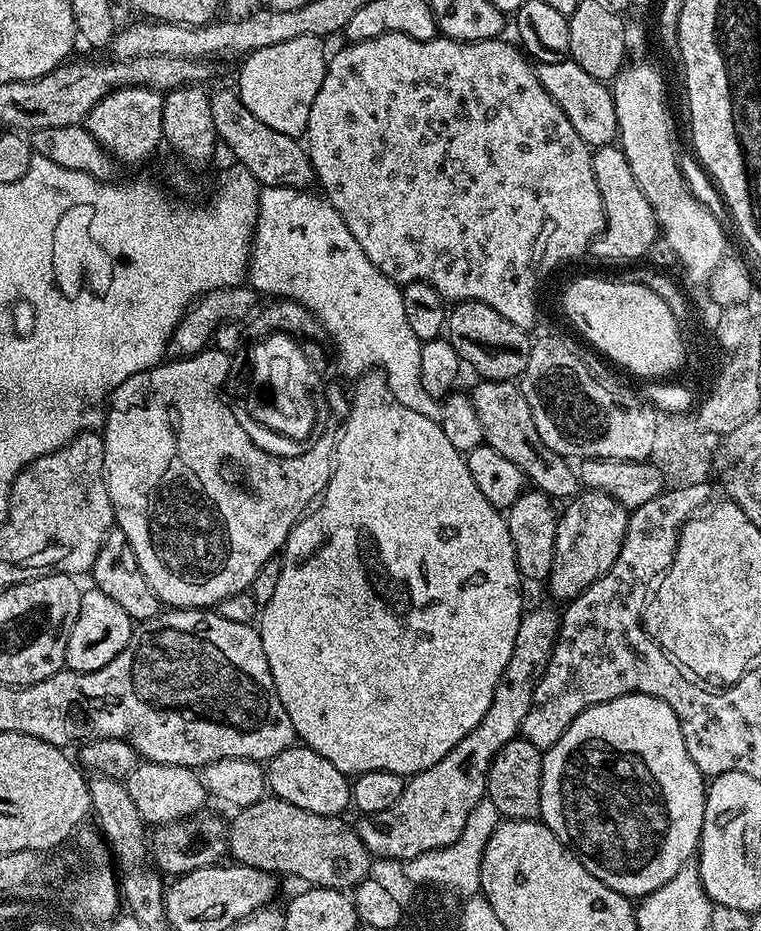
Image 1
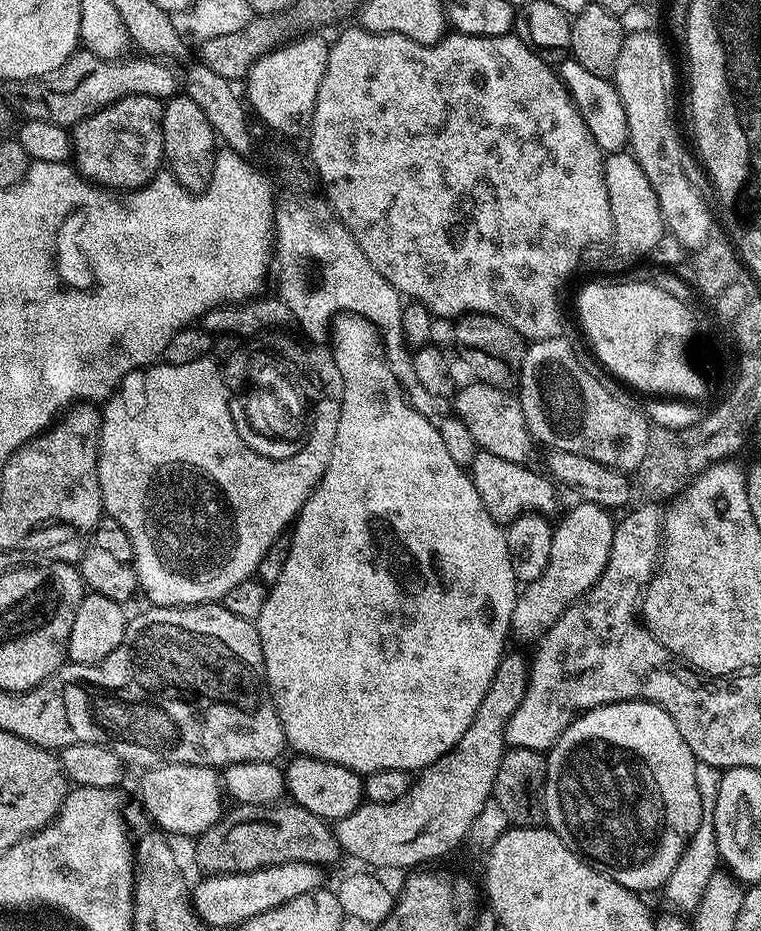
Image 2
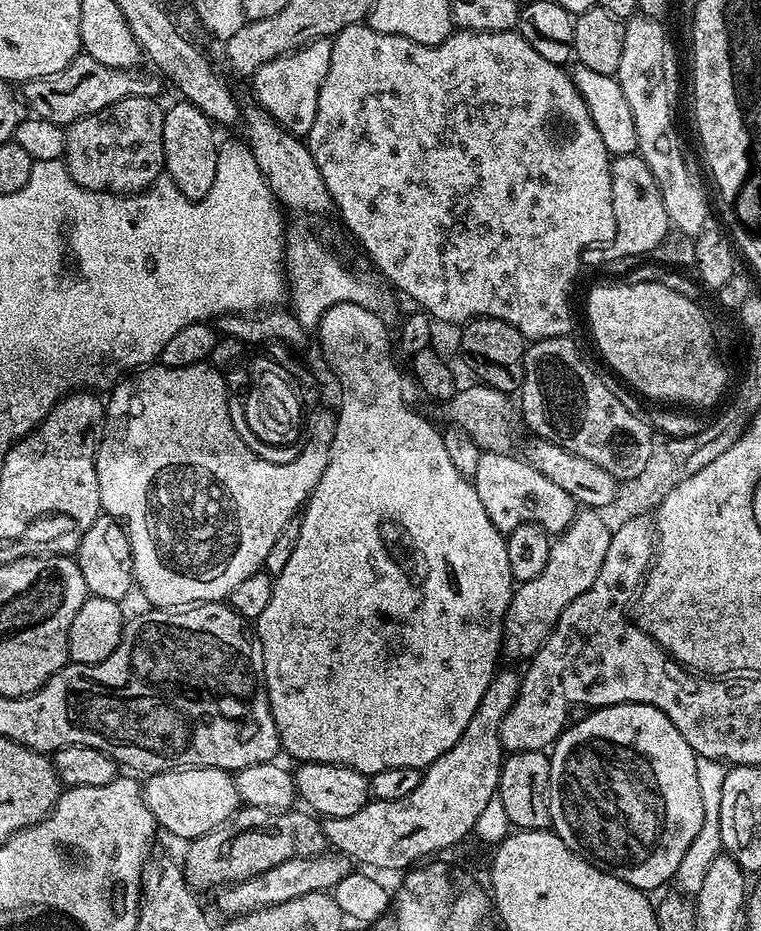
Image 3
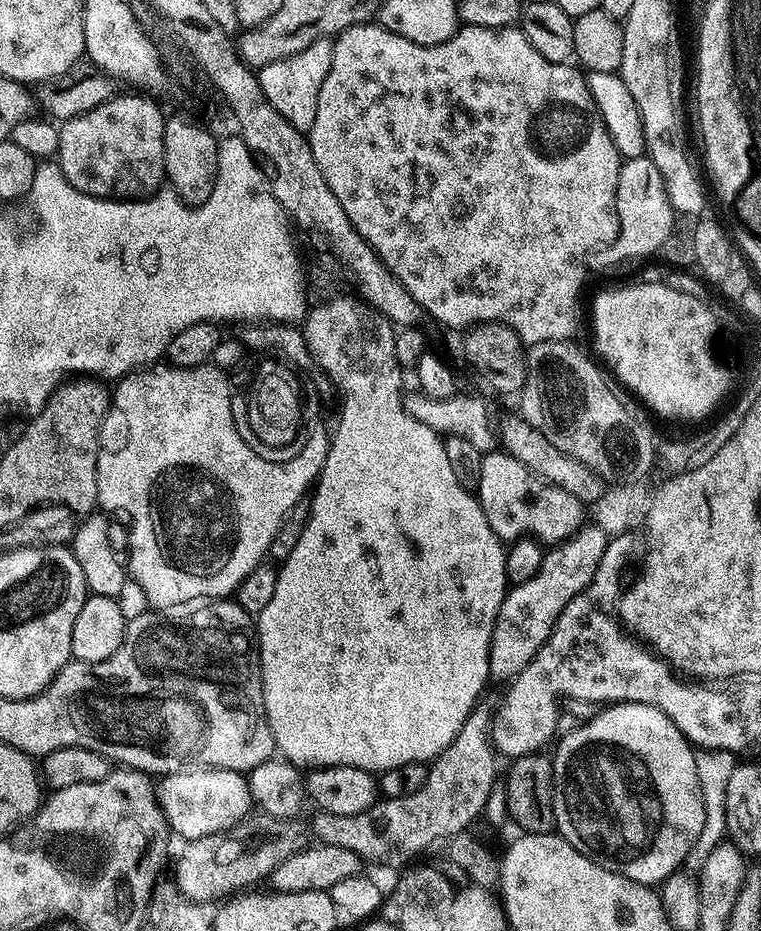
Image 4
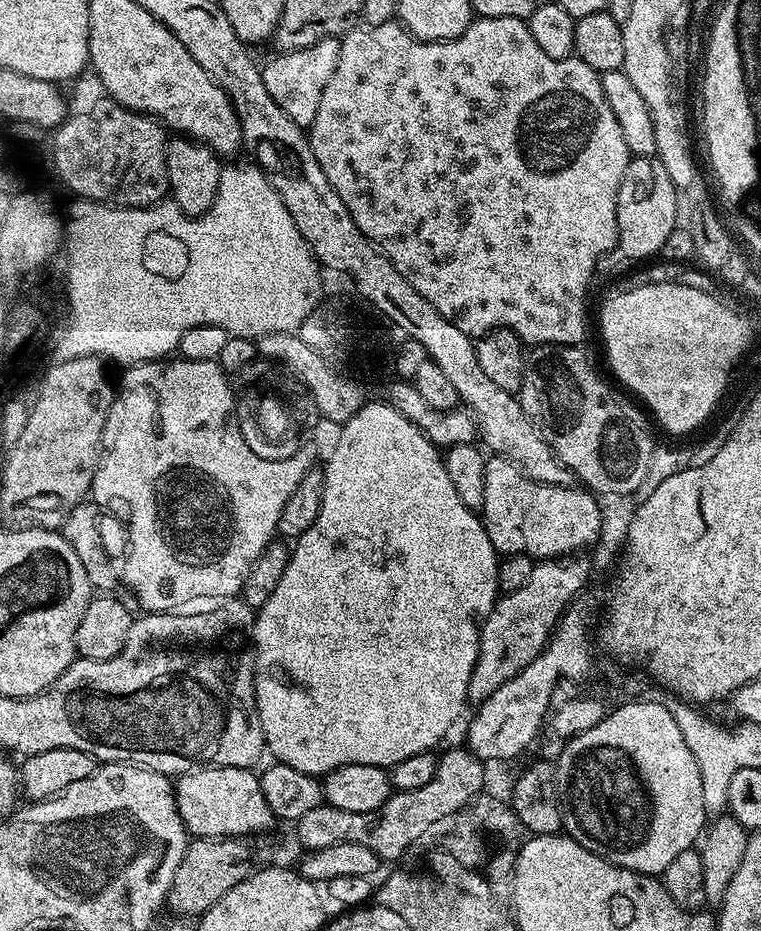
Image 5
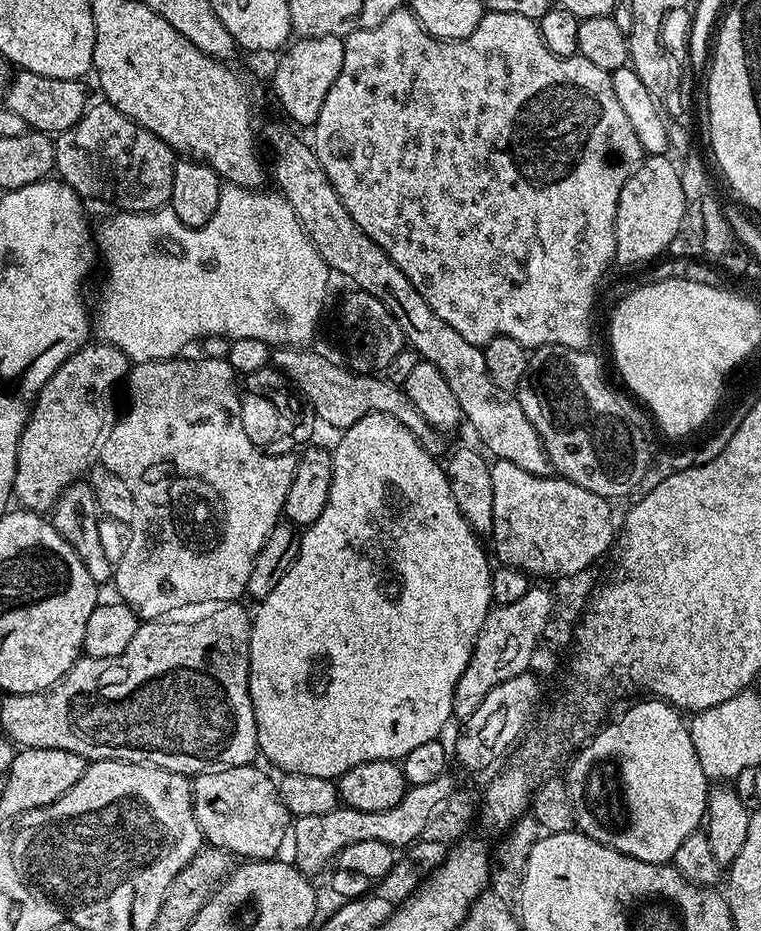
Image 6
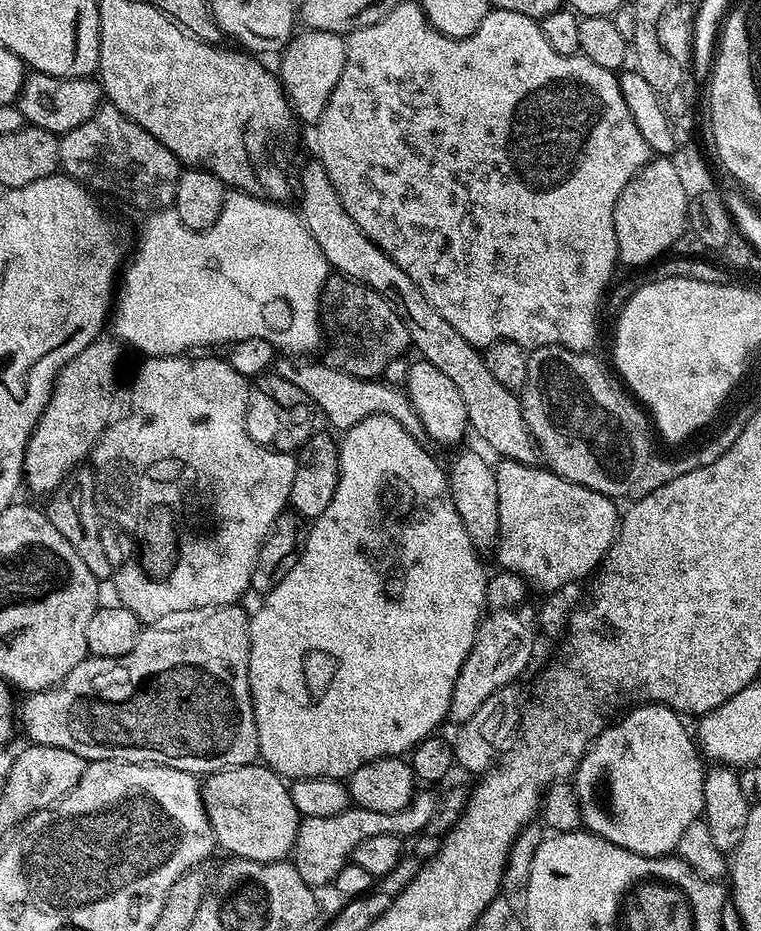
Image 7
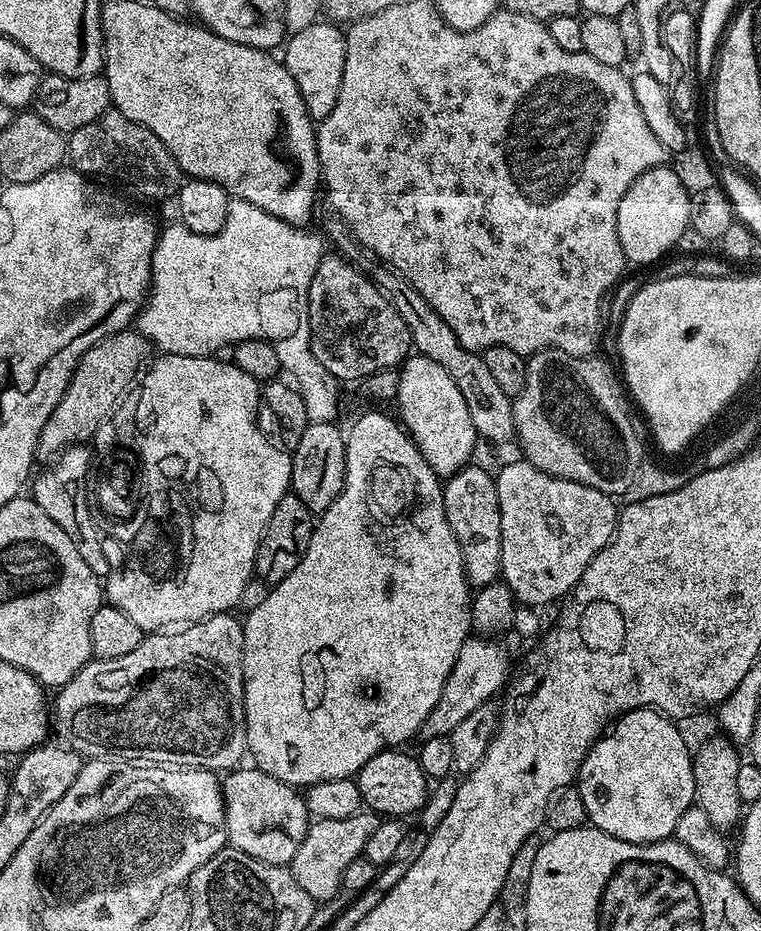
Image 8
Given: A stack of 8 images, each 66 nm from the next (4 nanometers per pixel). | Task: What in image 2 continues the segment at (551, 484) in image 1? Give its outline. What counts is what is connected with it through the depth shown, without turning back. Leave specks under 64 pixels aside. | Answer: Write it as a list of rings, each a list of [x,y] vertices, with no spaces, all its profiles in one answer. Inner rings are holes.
[[[479,382],[471,383],[465,388],[463,385],[455,393],[456,408],[454,408],[454,412],[474,434],[477,449],[489,451],[490,454],[496,454],[509,462],[531,465],[532,459],[536,456],[537,445],[526,426],[526,418],[522,414],[519,399],[509,389],[495,388]]]

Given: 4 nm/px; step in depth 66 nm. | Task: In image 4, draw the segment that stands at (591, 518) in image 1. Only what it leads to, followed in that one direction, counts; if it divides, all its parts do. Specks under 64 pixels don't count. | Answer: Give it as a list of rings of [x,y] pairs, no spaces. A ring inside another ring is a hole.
[[[581,527],[559,546],[549,547],[545,551],[542,566],[530,582],[509,587],[507,596],[500,603],[492,631],[488,674],[493,681],[511,682],[519,672],[526,670],[546,638],[550,638],[554,622],[558,622],[558,614],[566,610],[566,602],[590,586],[590,578],[594,578],[594,570],[598,570],[598,562],[602,562],[609,539],[598,527]]]

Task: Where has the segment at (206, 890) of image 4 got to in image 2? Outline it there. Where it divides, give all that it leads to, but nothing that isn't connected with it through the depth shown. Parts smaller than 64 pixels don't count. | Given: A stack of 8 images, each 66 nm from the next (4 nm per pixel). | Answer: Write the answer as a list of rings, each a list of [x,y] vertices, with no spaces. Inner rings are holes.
[[[277,802],[275,804],[241,804],[233,807],[233,812],[225,811],[219,821],[201,832],[196,844],[196,856],[208,867],[207,871],[212,874],[221,872],[253,872],[259,868],[278,866],[282,862],[304,862],[327,866],[332,864],[339,856],[342,849],[336,840],[336,833],[329,821],[320,816],[310,814],[302,805],[295,802]]]

